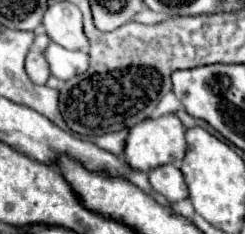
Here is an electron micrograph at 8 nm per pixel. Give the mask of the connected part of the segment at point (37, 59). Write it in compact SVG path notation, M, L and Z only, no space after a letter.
M32 49L26 55L26 73L34 83L38 83L38 85L46 83L46 79L50 77L50 71L48 71L48 63L46 63L42 51Z

